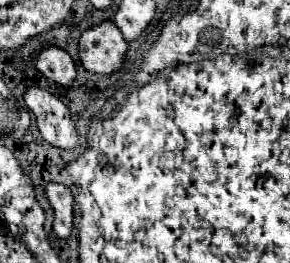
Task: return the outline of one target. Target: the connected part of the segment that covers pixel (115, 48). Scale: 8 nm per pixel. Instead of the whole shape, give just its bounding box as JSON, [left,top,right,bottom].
[79,21,127,73]

